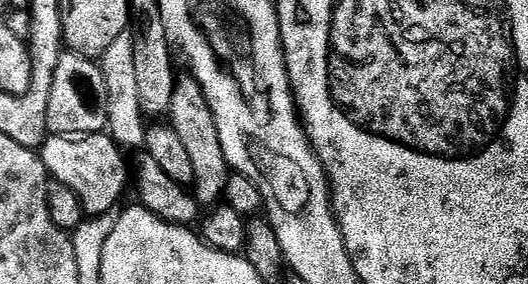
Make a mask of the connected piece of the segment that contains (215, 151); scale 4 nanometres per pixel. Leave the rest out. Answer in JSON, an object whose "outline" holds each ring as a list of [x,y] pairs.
{"outline":[[[193,79],[175,83],[174,93],[171,96],[170,111],[168,113],[169,127],[180,138],[180,146],[184,146],[184,154],[188,154],[188,162],[192,162],[194,182],[192,195],[199,205],[214,206],[223,199],[228,179],[228,165],[226,155],[220,146],[218,128],[214,125],[214,116],[202,97],[202,90]]]}

